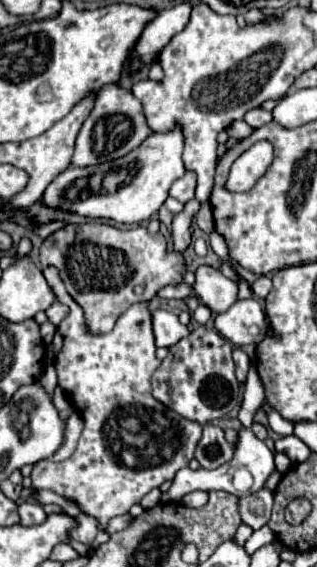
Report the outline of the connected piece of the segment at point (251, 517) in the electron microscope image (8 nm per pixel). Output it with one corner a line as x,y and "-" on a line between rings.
264,487
258,493
240,497
240,517
246,525
250,525
252,529
260,529
262,525
266,525
270,521
270,513
272,513
272,503
274,503
274,493

